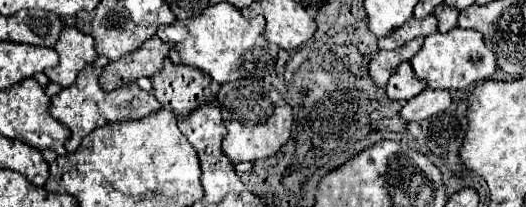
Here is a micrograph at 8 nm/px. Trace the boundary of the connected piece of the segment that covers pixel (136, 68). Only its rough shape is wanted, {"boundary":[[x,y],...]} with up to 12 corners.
{"boundary":[[154,35],[108,63],[100,87],[114,91],[162,69],[170,45]]}

